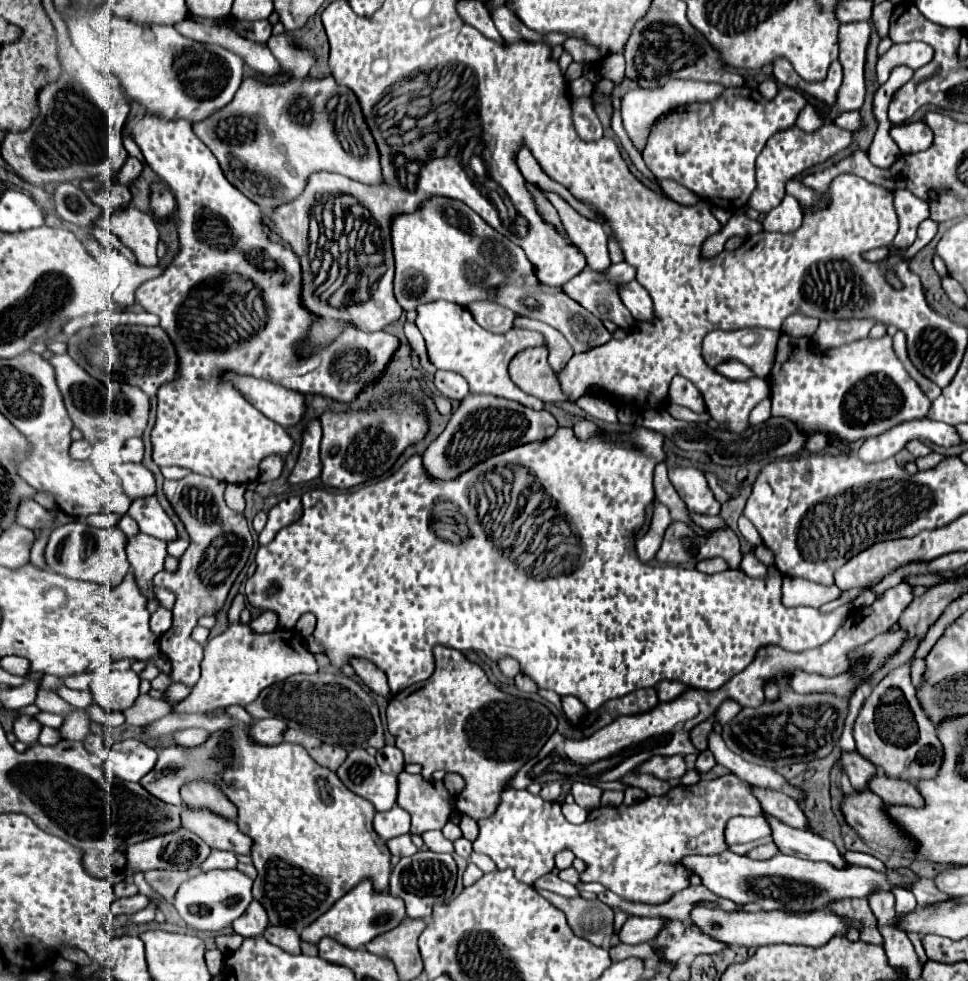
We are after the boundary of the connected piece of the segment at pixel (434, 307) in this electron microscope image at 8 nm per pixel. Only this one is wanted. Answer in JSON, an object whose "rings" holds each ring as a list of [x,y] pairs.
{"rings":[[[447,300],[421,304],[417,308],[415,324],[427,342],[427,354],[429,354],[431,364],[437,370],[451,370],[451,372],[461,374],[467,380],[469,390],[473,394],[491,394],[491,396],[515,400],[533,410],[545,408],[545,404],[539,398],[533,398],[533,396],[521,392],[511,382],[509,372],[507,372],[509,362],[515,358],[517,352],[527,350],[527,348],[545,346],[545,336],[541,332],[533,332],[533,330],[525,330],[525,328],[511,328],[505,334],[487,332],[473,320],[473,316],[467,308],[463,308],[461,304],[447,302]]]}

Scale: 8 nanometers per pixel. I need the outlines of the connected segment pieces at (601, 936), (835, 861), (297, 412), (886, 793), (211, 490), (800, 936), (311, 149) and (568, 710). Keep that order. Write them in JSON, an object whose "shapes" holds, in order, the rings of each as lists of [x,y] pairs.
{"shapes":[[[[537,890],[537,892],[567,916],[567,924],[577,936],[593,942],[595,946],[609,944],[609,936],[613,934],[613,916],[615,916],[609,906],[605,906],[599,900],[585,900],[581,896],[565,898],[547,890]]],[[[761,812],[761,816],[767,820],[773,842],[781,854],[797,856],[803,860],[817,860],[817,862],[825,860],[837,868],[845,866],[845,860],[839,856],[839,850],[833,846],[833,842],[829,842],[821,836],[813,836],[807,830],[787,826],[767,812]]],[[[227,372],[223,378],[229,380],[245,396],[245,400],[253,404],[261,414],[265,414],[267,418],[281,426],[297,424],[305,412],[305,400],[303,394],[299,392],[287,390],[267,380],[239,376],[233,372]]],[[[875,774],[869,780],[869,788],[885,802],[885,804],[903,804],[903,806],[915,806],[919,808],[923,804],[921,794],[913,784],[907,780]]],[[[187,474],[181,480],[165,480],[163,484],[163,492],[171,502],[175,514],[183,524],[187,524],[189,548],[179,558],[179,566],[175,572],[161,570],[155,576],[157,586],[169,588],[177,594],[173,624],[165,634],[161,634],[159,644],[161,654],[165,654],[173,666],[171,680],[185,682],[187,686],[197,684],[199,664],[203,660],[201,646],[189,638],[191,630],[197,626],[197,620],[201,616],[215,616],[223,608],[227,594],[253,548],[253,538],[249,536],[249,524],[245,516],[237,514],[225,504],[223,490],[225,484],[219,484],[217,480],[201,474]]],[[[695,906],[691,910],[691,922],[713,940],[727,946],[769,946],[769,944],[805,944],[823,946],[837,934],[845,934],[843,918],[835,912],[765,912],[765,910],[721,910]]],[[[293,76],[281,84],[263,84],[257,78],[245,78],[227,106],[219,108],[201,122],[193,122],[193,132],[215,154],[225,178],[241,194],[245,194],[251,202],[255,202],[263,214],[269,214],[273,208],[277,208],[277,204],[285,204],[297,198],[301,194],[301,188],[305,188],[305,178],[309,178],[309,174],[313,172],[327,170],[349,176],[363,184],[377,184],[381,182],[379,152],[377,146],[373,144],[369,130],[361,128],[361,136],[367,146],[365,158],[353,158],[349,152],[341,148],[337,136],[333,136],[333,124],[329,124],[329,112],[325,104],[329,102],[329,96],[335,96],[337,92],[341,92],[341,86],[335,84],[333,76],[327,78]]],[[[563,696],[563,698],[561,698],[561,706],[563,706],[565,716],[567,716],[573,724],[579,724],[581,718],[585,716],[585,712],[587,712],[587,708],[585,708],[575,696]]]]}

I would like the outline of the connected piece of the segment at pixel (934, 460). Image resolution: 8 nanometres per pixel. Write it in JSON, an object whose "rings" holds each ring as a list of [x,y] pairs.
{"rings":[[[931,453],[925,457],[918,458],[916,460],[916,465],[918,470],[928,470],[934,468],[941,460],[945,459],[946,457],[938,454],[938,453]]]}

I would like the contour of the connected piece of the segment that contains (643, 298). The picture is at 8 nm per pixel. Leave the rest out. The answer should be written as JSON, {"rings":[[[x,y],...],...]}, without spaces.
{"rings":[[[629,282],[629,284],[621,284],[617,288],[621,302],[627,306],[627,310],[633,314],[633,318],[637,320],[651,320],[653,318],[653,310],[651,310],[651,298],[647,294],[647,290],[637,282]]]}

